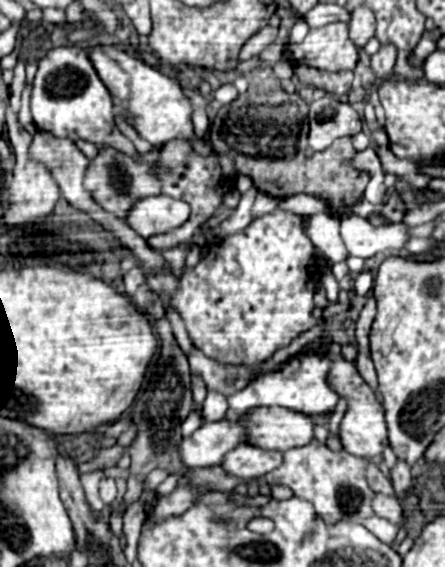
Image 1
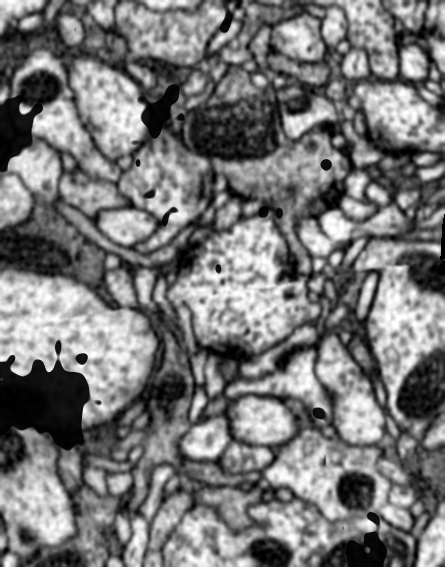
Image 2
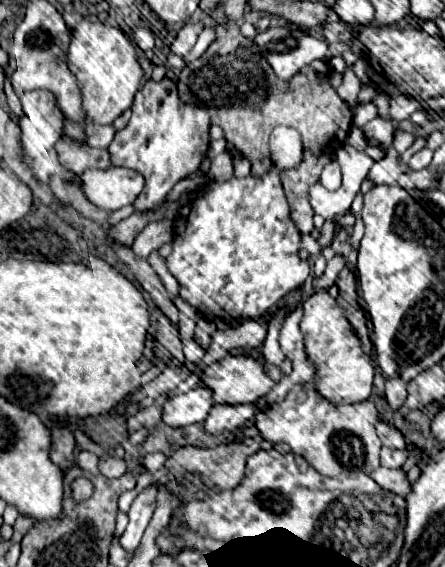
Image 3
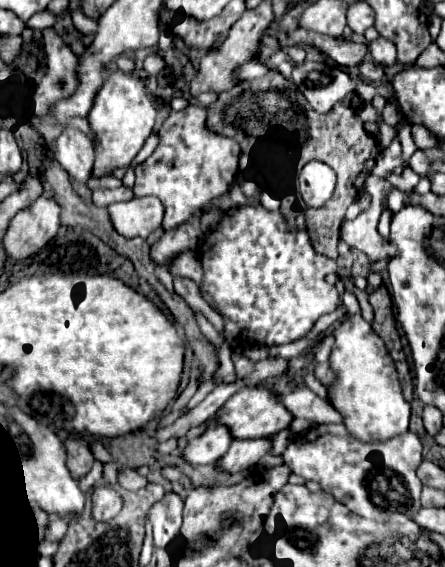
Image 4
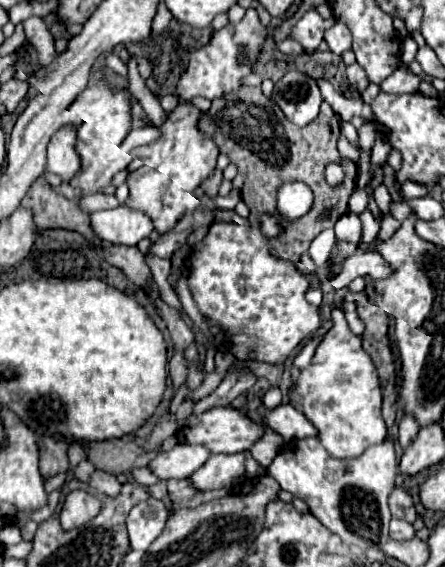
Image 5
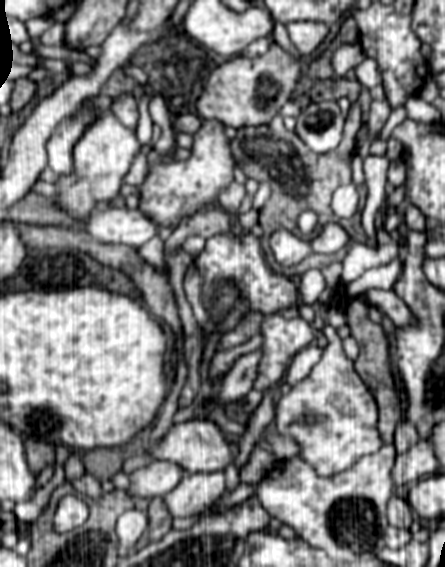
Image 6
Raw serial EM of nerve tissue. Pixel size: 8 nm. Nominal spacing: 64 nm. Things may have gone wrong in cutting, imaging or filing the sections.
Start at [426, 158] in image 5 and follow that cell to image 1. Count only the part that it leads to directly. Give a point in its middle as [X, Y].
[418, 121]

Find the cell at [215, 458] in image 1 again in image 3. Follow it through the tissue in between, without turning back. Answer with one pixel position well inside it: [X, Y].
[192, 408]

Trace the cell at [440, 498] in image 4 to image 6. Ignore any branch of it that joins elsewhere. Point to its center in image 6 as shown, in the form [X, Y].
[396, 539]

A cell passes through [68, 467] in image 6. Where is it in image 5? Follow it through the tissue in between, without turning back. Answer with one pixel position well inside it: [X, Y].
[85, 468]

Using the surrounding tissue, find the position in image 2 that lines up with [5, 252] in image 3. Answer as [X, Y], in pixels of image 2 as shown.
[2, 261]

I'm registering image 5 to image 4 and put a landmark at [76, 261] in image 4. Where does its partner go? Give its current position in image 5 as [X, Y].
[63, 265]

